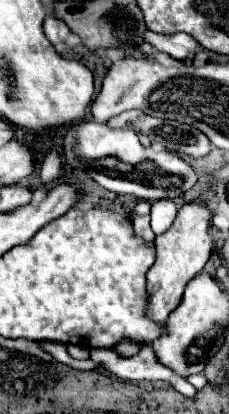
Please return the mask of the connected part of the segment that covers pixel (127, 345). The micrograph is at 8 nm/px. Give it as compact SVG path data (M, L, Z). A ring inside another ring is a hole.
M124 340L124 342L118 342L118 346L114 348L120 356L124 356L124 358L132 358L134 354L138 354L140 350L142 350L142 346L144 344L140 344L140 342L132 342L132 340Z

